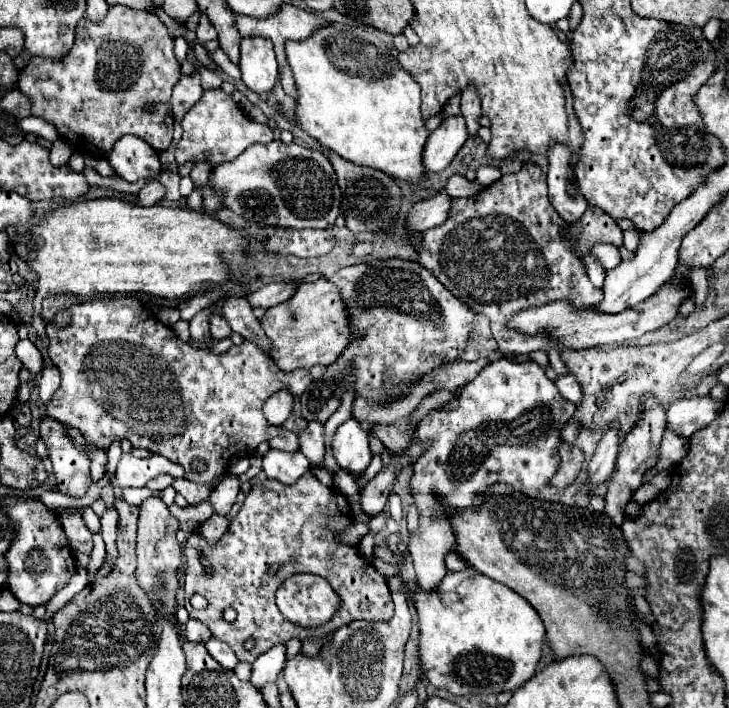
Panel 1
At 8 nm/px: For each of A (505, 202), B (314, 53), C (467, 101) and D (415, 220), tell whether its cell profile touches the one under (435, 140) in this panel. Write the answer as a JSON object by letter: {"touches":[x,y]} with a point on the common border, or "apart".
{"A":"apart","B":{"touches":[421,155]},"C":{"touches":[465,124]},"D":"apart"}

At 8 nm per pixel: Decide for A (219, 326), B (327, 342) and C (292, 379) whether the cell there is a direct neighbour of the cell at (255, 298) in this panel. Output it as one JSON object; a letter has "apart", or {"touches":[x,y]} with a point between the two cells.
{"A":"apart","B":{"touches":[286,300]},"C":"apart"}

